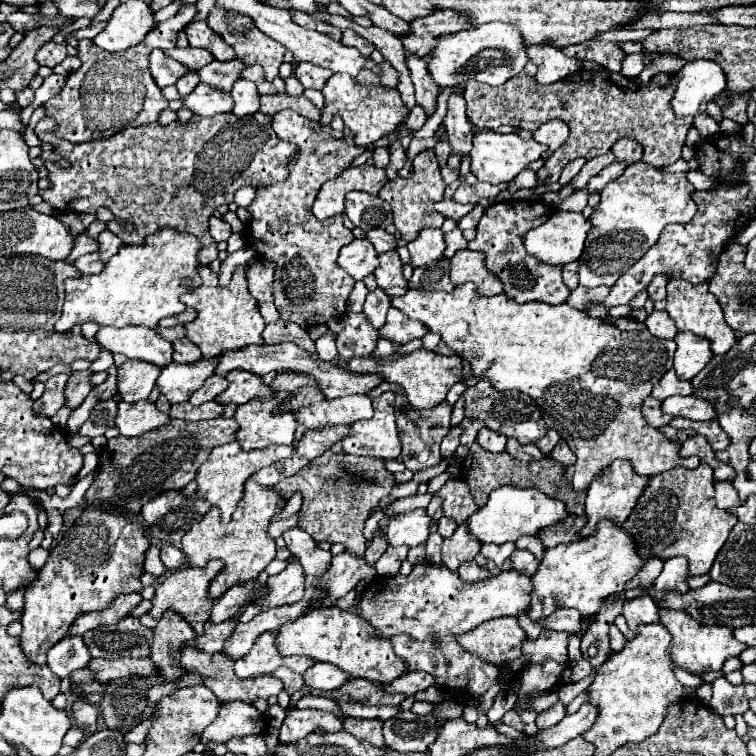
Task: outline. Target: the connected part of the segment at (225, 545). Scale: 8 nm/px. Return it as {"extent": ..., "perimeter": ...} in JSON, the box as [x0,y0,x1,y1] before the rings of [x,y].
{"extent":[181,479,279,599],"perimeter":[[[249,479],[245,483],[243,499],[237,503],[229,523],[223,525],[221,517],[216,517],[216,507],[212,507],[199,523],[191,527],[189,533],[183,535],[181,549],[187,555],[189,565],[205,565],[209,559],[221,559],[225,563],[221,573],[209,585],[209,599],[221,597],[231,585],[243,585],[255,579],[275,559],[275,541],[267,535],[267,527],[275,513],[279,513],[279,495],[271,487],[261,487]]]}

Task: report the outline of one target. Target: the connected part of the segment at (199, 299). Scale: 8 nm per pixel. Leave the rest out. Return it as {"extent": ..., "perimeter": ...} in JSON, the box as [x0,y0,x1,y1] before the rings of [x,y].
{"extent":[181,267,265,357],"perimeter":[[[199,267],[199,275],[201,275],[201,287],[197,287],[191,293],[185,293],[181,297],[181,301],[185,305],[193,305],[197,311],[197,319],[185,325],[187,331],[187,339],[193,341],[203,357],[215,357],[225,349],[241,349],[247,345],[261,345],[261,331],[265,327],[263,317],[257,309],[257,301],[249,295],[247,289],[247,277],[245,277],[245,269],[237,269],[233,273],[233,279],[229,283],[229,287],[219,287],[217,283],[217,275],[209,269],[209,267]]]}

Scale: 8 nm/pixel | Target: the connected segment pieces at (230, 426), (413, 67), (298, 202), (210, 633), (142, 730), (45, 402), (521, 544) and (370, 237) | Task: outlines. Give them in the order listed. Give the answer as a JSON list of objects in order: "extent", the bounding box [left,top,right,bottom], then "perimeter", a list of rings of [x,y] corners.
[{"extent":[85,419,237,519],"perimeter":[[[171,419],[167,425],[157,427],[147,431],[147,435],[141,437],[113,437],[107,441],[105,447],[101,447],[99,451],[99,467],[97,467],[97,475],[89,487],[89,491],[85,493],[85,505],[103,505],[107,507],[107,511],[111,513],[119,513],[123,517],[129,519],[137,519],[141,507],[153,499],[155,495],[175,489],[181,491],[189,481],[193,481],[197,467],[209,457],[209,451],[217,445],[225,445],[233,441],[233,435],[237,431],[237,423],[233,423],[233,419],[207,419],[207,421],[181,421],[181,419]]]},{"extent":[407,55,439,115],"perimeter":[[[407,55],[407,67],[411,71],[411,79],[415,85],[417,105],[421,105],[427,115],[433,115],[435,107],[437,107],[439,87],[437,87],[437,83],[433,83],[433,79],[429,79],[425,59],[413,59],[413,55]]]},{"extent":[245,109,365,329],"perimeter":[[[291,109],[275,113],[271,125],[283,141],[295,143],[297,149],[289,161],[289,177],[281,183],[257,189],[255,201],[247,207],[251,219],[247,223],[245,241],[263,261],[273,261],[275,265],[273,297],[281,319],[309,329],[311,325],[329,323],[337,315],[345,315],[347,297],[355,283],[355,279],[335,263],[337,251],[353,241],[353,233],[343,225],[341,215],[325,221],[315,219],[311,205],[321,185],[345,171],[365,149],[353,143],[353,133],[335,139],[325,133],[317,121],[309,121]]]},{"extent":[187,621,235,653],"perimeter":[[[207,621],[207,623],[205,623],[205,635],[197,635],[195,639],[187,641],[187,645],[197,647],[197,649],[207,651],[207,653],[221,651],[223,639],[229,637],[229,631],[231,631],[233,627],[235,627],[235,621],[227,621],[227,623],[213,623],[213,621]]]},{"extent":[124,703,158,743],"perimeter":[[[155,703],[154,706],[155,707],[153,708],[152,716],[150,716],[147,720],[141,722],[138,726],[124,735],[124,741],[126,743],[141,743],[145,740],[148,730],[153,723],[153,715],[158,709],[158,703]]]},{"extent":[33,375,67,417],"perimeter":[[[53,375],[45,383],[43,395],[33,403],[33,411],[37,415],[47,415],[53,417],[61,407],[63,407],[63,387],[67,383],[67,375]]]},{"extent":[516,536,545,561],"perimeter":[[[534,536],[521,537],[516,542],[516,548],[530,551],[539,561],[541,561],[545,552],[545,547],[540,539]]]},{"extent":[365,229,397,253],"perimeter":[[[373,229],[373,231],[367,231],[365,233],[365,239],[373,243],[375,251],[377,253],[385,253],[385,251],[391,251],[397,247],[397,241],[393,235],[389,235],[385,229]]]}]

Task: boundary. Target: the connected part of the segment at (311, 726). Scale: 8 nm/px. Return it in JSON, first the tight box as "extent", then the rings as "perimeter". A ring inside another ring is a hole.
{"extent":[279,709,343,743],"perimeter":[[[293,709],[287,713],[283,725],[281,725],[281,733],[279,733],[279,741],[281,743],[295,743],[299,739],[303,739],[305,735],[313,733],[313,731],[331,731],[337,733],[343,729],[343,723],[339,717],[335,717],[329,711],[321,711],[321,709]]]}

